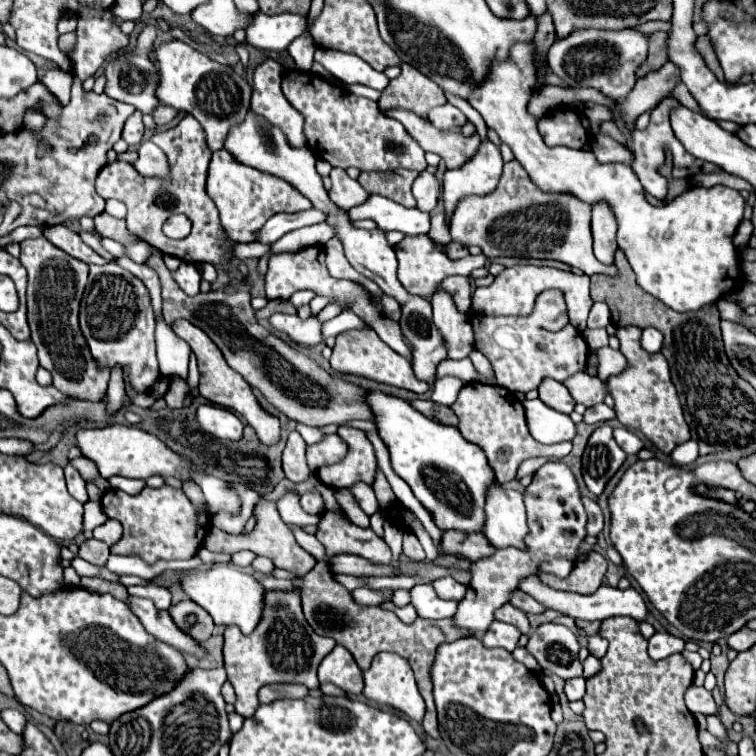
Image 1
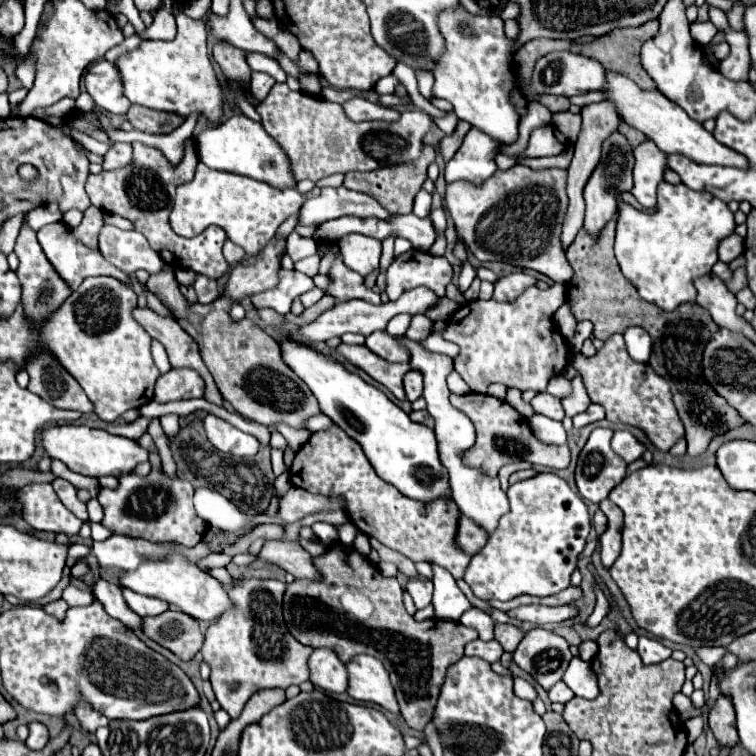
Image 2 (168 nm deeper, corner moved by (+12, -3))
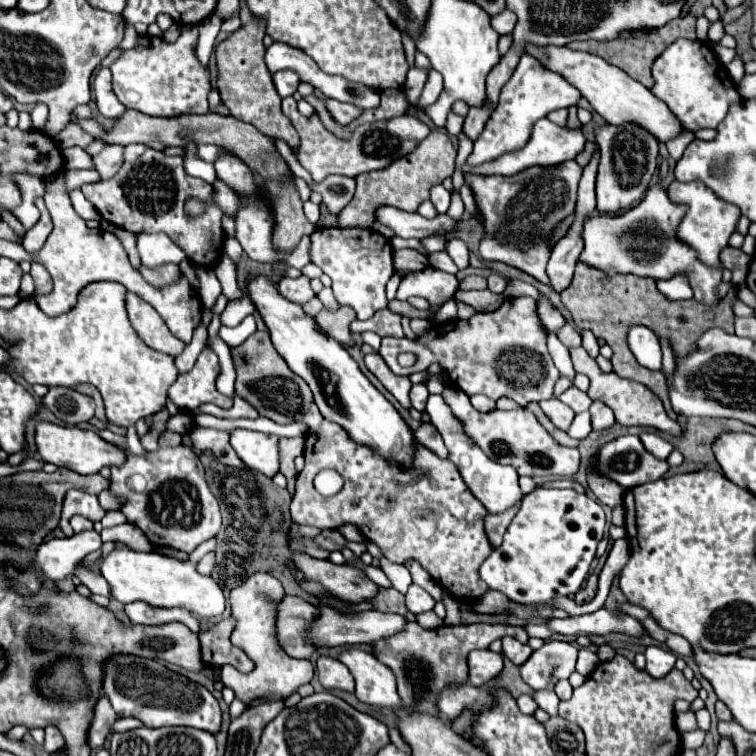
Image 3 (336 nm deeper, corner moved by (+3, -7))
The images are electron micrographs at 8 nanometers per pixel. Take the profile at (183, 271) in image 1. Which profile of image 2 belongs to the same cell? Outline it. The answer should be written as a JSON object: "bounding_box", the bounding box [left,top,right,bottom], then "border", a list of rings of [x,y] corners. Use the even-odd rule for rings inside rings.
{"bounding_box":[98,225,164,275],"border":[[[104,225],[98,235],[98,245],[102,255],[128,275],[140,267],[148,273],[158,273],[164,265],[160,255],[152,251],[144,235],[138,231],[122,231],[118,227]]]}

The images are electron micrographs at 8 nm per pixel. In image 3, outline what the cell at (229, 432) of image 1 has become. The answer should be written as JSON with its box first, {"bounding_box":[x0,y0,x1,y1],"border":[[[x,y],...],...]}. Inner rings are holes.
{"bounding_box":[231,429,279,477],"border":[[[233,429],[231,431],[231,447],[237,451],[239,459],[269,477],[279,471],[279,451],[277,451],[277,435],[267,435],[259,431]]]}

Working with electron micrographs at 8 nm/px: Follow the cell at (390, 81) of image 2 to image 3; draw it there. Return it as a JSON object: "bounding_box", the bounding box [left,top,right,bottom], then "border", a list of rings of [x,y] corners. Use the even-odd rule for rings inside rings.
{"bounding_box":[403,67,427,105],"border":[[[411,67],[409,73],[407,73],[407,79],[405,79],[405,85],[403,85],[403,91],[407,95],[407,101],[411,105],[417,103],[421,91],[423,91],[423,85],[425,85],[425,79],[427,79],[427,73],[417,69],[417,67]]]}

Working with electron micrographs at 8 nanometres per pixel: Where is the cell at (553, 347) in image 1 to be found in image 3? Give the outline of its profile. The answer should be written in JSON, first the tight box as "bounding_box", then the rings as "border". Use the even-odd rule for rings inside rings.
{"bounding_box":[381,297,559,405],"border":[[[533,297],[505,299],[503,305],[489,313],[475,313],[471,319],[457,319],[449,323],[435,323],[425,335],[415,341],[405,337],[383,337],[381,357],[399,375],[411,375],[425,371],[431,363],[441,363],[449,381],[467,395],[483,393],[491,399],[511,397],[519,405],[529,401],[551,399],[553,385],[559,379],[559,371],[547,351],[547,333],[537,317],[537,303]],[[409,351],[417,357],[415,365],[399,367],[397,355]]]}

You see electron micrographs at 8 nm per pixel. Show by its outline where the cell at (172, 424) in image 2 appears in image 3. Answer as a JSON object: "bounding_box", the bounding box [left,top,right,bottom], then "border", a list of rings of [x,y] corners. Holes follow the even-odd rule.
{"bounding_box":[109,443,221,553],"border":[[[185,443],[147,453],[145,457],[127,451],[127,461],[121,467],[111,467],[109,493],[123,499],[121,513],[129,523],[137,525],[155,547],[169,545],[191,553],[221,529],[219,503],[205,483],[197,453]]]}

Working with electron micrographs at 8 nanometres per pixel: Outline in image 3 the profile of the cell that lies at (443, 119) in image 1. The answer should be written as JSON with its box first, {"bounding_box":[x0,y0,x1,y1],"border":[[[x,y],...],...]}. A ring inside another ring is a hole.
{"bounding_box":[283,97,429,183],"border":[[[293,97],[283,99],[283,113],[291,119],[291,123],[301,139],[301,145],[299,145],[295,157],[311,173],[315,183],[321,183],[329,175],[357,177],[361,173],[379,171],[379,169],[391,165],[393,161],[397,161],[399,157],[415,151],[415,147],[429,135],[429,127],[423,121],[419,121],[413,115],[401,115],[401,117],[393,117],[389,121],[373,121],[373,123],[359,125],[353,131],[353,137],[349,141],[343,141],[323,127],[317,113],[313,113],[311,117],[301,115],[297,109],[297,101]]]}

